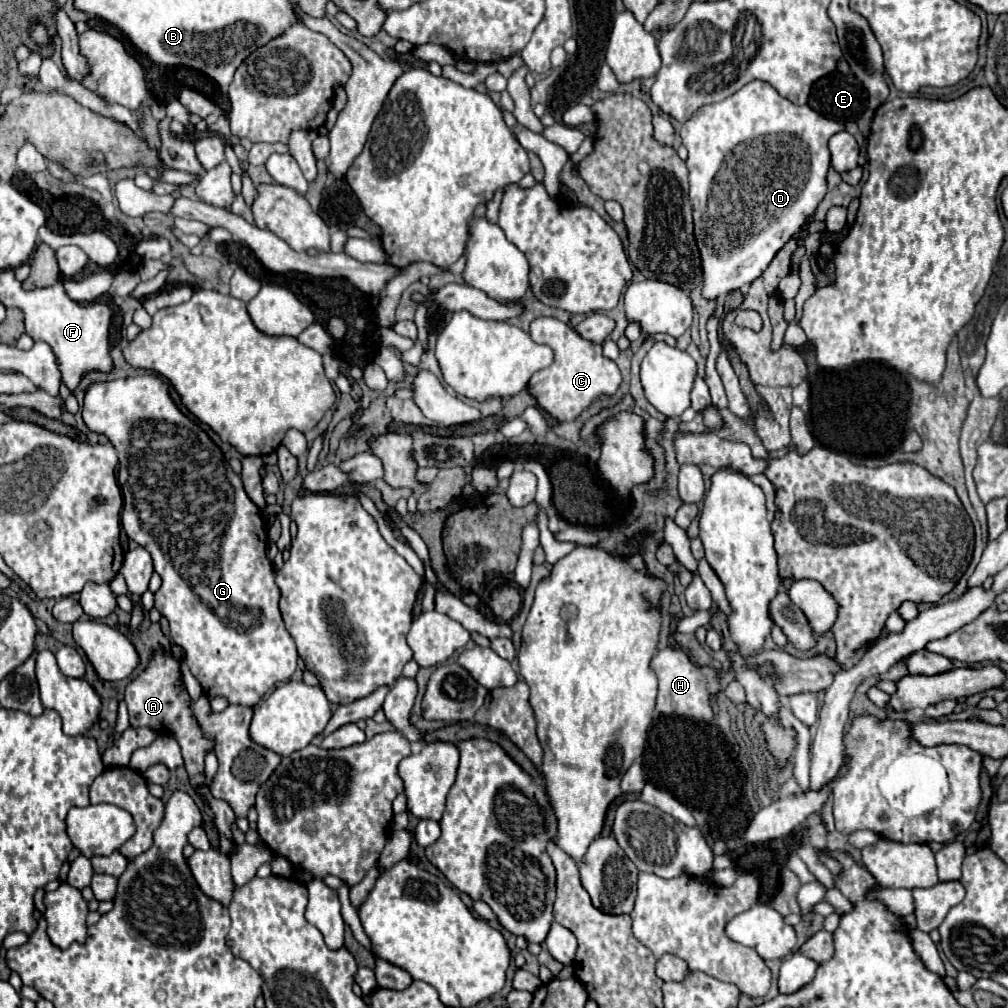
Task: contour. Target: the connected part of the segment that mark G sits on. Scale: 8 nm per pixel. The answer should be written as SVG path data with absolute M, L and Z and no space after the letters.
M158 375L94 383L86 391L82 417L92 431L106 435L118 451L118 483L124 499L122 527L152 555L154 571L162 577L156 609L170 623L170 641L184 649L184 659L206 695L254 707L276 683L294 675L298 653L278 609L280 589L274 583L274 567L266 557L264 519L246 495L240 475L232 471L206 431L176 407L166 381Z

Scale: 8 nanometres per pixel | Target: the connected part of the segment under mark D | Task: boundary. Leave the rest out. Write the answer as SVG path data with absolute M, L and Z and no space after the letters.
M752 81L720 103L702 105L686 123L682 123L680 137L682 137L684 147L688 149L686 167L690 171L690 201L692 201L692 207L694 207L694 237L696 237L696 245L698 245L700 261L702 261L702 279L704 279L702 281L702 297L704 299L718 299L718 297L722 297L730 291L744 289L744 287L752 285L766 271L766 267L770 265L774 255L802 229L806 219L816 213L820 201L824 199L824 195L828 191L826 189L826 175L828 175L828 169L830 169L828 139L834 133L838 133L840 129L844 129L840 123L836 123L832 119L824 119L822 115L812 111L808 105L794 105L792 101L784 99L766 81Z

